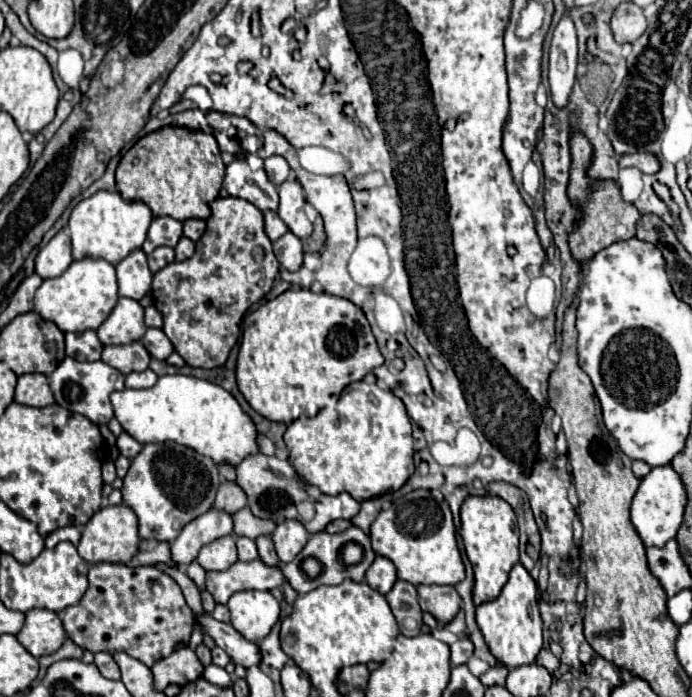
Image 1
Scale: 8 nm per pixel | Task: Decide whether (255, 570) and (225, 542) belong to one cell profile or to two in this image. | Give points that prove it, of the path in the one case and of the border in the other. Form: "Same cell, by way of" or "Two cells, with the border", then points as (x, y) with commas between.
Two cells, with the border (207, 572), (226, 571), (226, 569), (230, 569), (230, 567), (232, 567), (232, 565), (234, 565), (234, 563), (236, 563), (236, 561), (239, 560)

